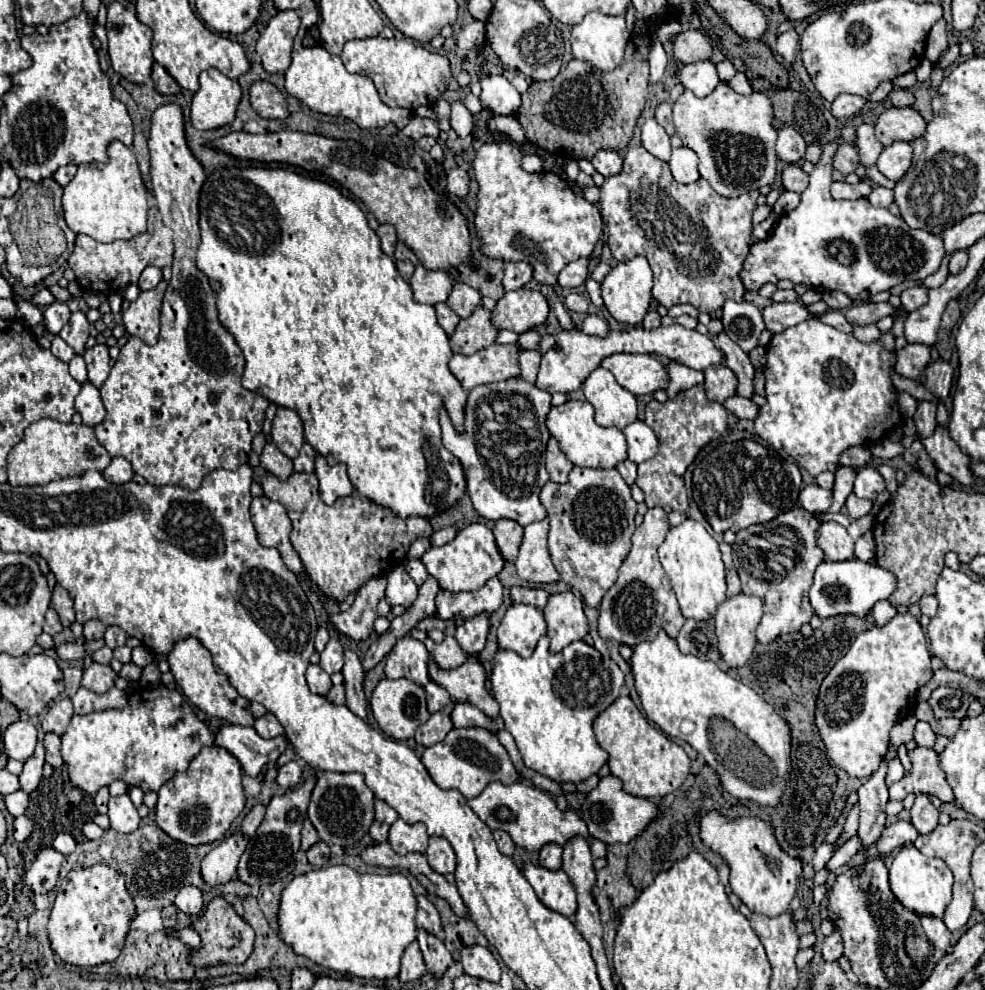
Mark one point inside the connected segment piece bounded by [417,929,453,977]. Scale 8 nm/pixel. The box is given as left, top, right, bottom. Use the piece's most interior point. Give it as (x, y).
(437, 958)

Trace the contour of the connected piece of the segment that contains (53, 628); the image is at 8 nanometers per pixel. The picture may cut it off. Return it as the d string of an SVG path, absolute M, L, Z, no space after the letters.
M49 607L49 611L45 613L43 631L45 631L45 633L49 633L49 635L57 635L61 629L63 629L63 625L61 625L61 621L59 621L57 613L55 613L55 611Z

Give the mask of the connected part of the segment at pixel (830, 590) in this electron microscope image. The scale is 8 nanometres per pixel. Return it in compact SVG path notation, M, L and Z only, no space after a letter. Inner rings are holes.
M847 559L847 561L823 561L815 571L815 581L809 589L809 601L821 619L835 617L835 615L857 615L865 617L875 603L889 599L897 589L895 575L877 565L877 563L865 563L859 559Z

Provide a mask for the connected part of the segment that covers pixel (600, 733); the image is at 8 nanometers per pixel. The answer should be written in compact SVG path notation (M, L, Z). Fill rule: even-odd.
M617 697L603 713L593 721L593 731L599 745L609 753L611 775L623 781L623 791L635 797L659 799L681 787L689 773L687 753L669 737L665 737L657 727L651 727L649 721L639 713L631 697Z

